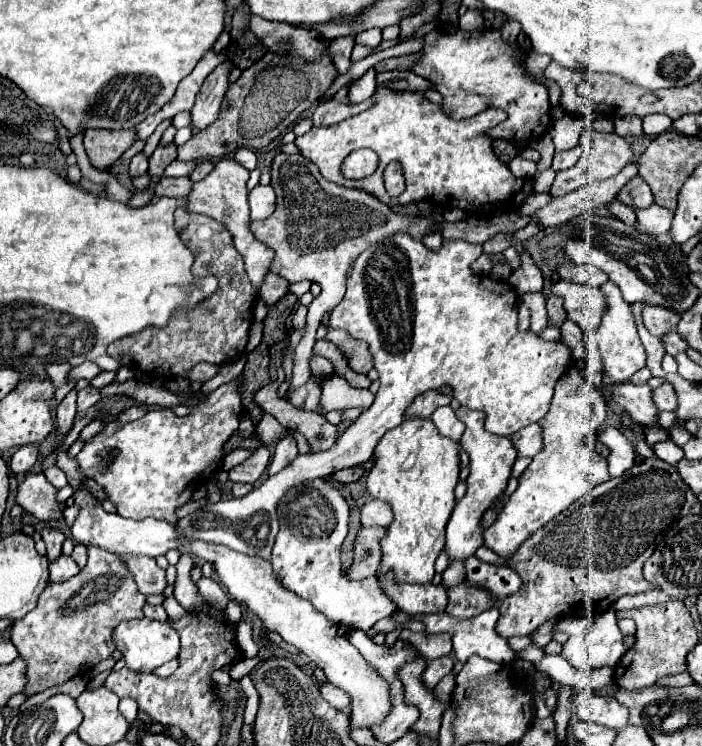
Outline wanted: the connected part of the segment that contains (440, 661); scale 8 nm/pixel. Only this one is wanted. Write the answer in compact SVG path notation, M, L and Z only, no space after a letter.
M438 657L438 659L426 659L426 669L422 673L422 683L430 689L438 685L438 681L452 671L454 659L452 657Z

